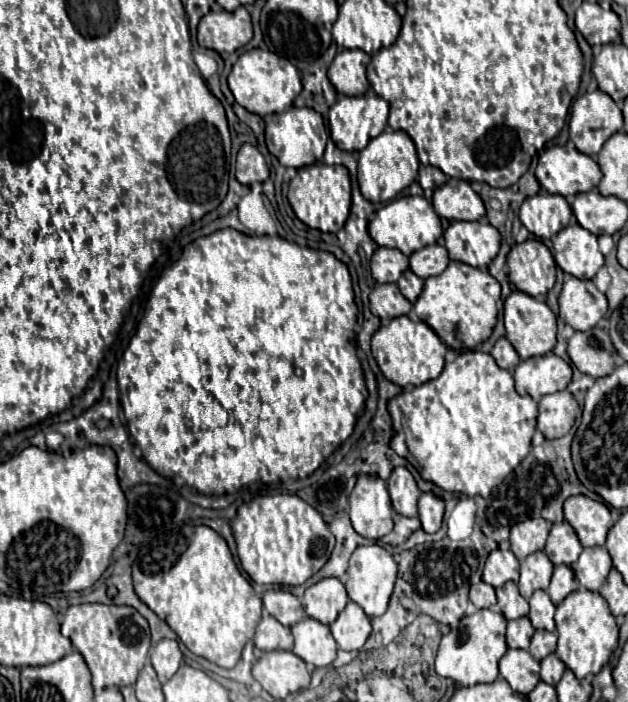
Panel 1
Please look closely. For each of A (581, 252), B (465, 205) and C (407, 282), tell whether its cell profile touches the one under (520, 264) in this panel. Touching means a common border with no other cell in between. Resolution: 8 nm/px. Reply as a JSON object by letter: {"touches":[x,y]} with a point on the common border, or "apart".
{"A":{"touches":[554,259]},"B":"apart","C":"apart"}

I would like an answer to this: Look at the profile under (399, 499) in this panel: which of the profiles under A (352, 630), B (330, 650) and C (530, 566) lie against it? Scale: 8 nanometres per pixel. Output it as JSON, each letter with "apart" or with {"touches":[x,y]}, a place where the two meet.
{"A":"apart","B":"apart","C":"apart"}

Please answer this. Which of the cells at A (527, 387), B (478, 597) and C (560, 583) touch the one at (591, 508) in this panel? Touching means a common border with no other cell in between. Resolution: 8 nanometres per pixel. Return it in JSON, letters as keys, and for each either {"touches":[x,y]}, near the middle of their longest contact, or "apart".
{"A":"apart","B":"apart","C":"apart"}

